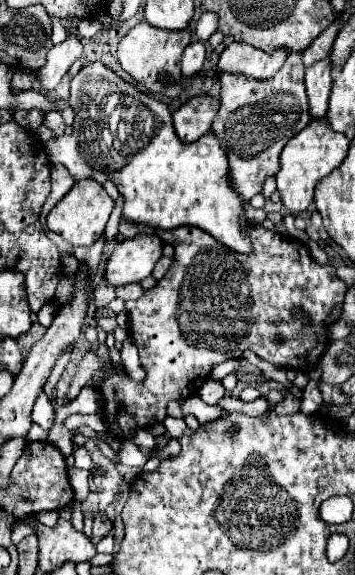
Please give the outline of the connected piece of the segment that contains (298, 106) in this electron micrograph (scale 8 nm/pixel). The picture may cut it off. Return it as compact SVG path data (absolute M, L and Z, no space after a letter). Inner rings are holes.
M288 55L284 67L272 79L256 81L238 73L218 73L218 79L222 83L220 109L212 131L228 153L232 185L244 201L250 201L262 191L264 179L276 175L282 147L312 119L304 89L304 63L300 55Z

